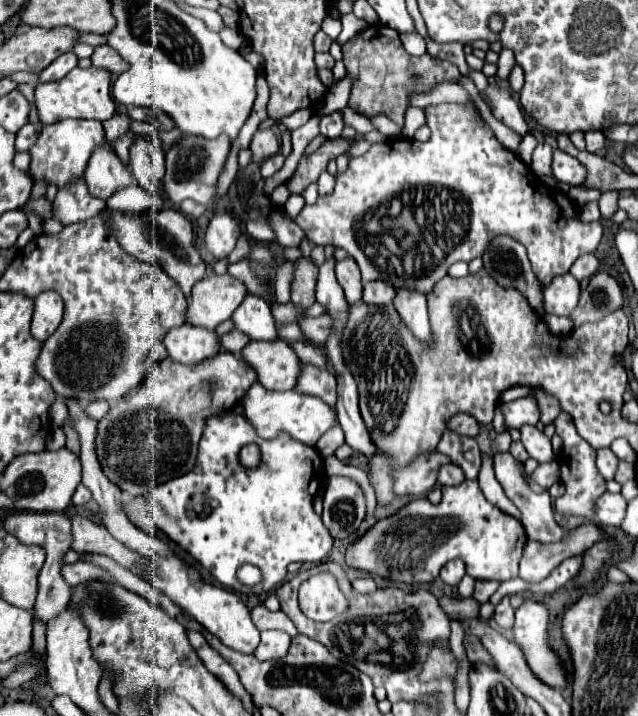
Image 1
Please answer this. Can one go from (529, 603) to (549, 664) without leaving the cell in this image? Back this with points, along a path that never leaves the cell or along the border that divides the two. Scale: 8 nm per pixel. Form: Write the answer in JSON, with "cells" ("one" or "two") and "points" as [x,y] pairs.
{"cells":"one","points":[[533,634]]}

